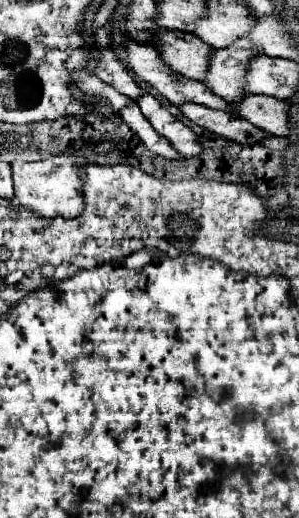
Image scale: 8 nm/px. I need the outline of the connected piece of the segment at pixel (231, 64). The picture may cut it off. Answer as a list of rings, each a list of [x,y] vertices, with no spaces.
[[[247,38],[235,42],[229,48],[215,50],[209,72],[207,72],[207,88],[225,98],[227,102],[237,102],[247,98],[239,86],[243,86],[243,70],[247,70],[247,58],[257,58],[259,50],[247,42]]]

